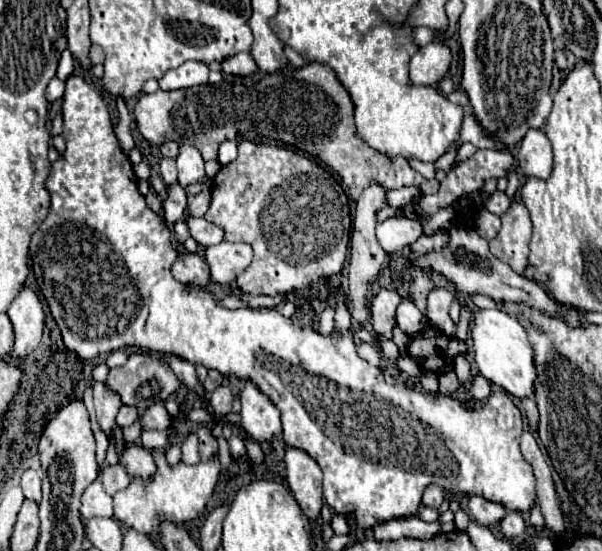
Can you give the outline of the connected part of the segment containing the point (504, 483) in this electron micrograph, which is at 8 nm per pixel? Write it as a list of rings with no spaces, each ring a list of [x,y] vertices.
[[[71,75],[65,83],[65,95],[63,95],[63,137],[67,143],[65,153],[61,155],[61,159],[57,159],[51,165],[51,173],[45,181],[45,189],[51,195],[51,205],[49,205],[49,213],[45,217],[45,221],[39,225],[39,229],[33,233],[31,237],[31,259],[33,259],[33,271],[35,271],[35,279],[37,285],[41,287],[43,281],[43,297],[47,299],[47,305],[51,309],[51,315],[55,319],[55,323],[61,329],[61,337],[63,343],[69,351],[73,351],[79,359],[83,361],[91,361],[95,357],[105,357],[115,349],[121,347],[141,347],[141,349],[151,349],[151,351],[159,351],[165,355],[177,355],[189,363],[201,363],[207,369],[215,369],[219,371],[223,377],[235,377],[235,379],[251,379],[255,383],[255,387],[271,401],[275,403],[275,407],[281,413],[283,419],[283,441],[289,447],[299,447],[303,451],[307,451],[321,467],[323,471],[323,497],[327,501],[327,505],[335,514],[347,515],[353,513],[357,517],[357,525],[361,529],[369,529],[375,527],[375,523],[383,523],[389,519],[399,519],[399,517],[411,517],[417,513],[419,505],[421,505],[421,495],[425,491],[427,485],[435,483],[441,489],[453,493],[453,495],[479,495],[487,501],[499,503],[503,507],[507,507],[509,511],[521,511],[527,513],[537,505],[537,489],[535,489],[535,475],[533,475],[533,467],[523,459],[521,451],[519,451],[519,437],[523,431],[523,417],[519,407],[511,401],[507,391],[493,391],[487,399],[487,403],[481,409],[472,409],[463,407],[459,401],[455,401],[451,395],[437,395],[437,393],[417,393],[413,389],[409,389],[407,385],[399,383],[397,379],[393,379],[391,375],[383,373],[377,367],[371,367],[365,359],[361,359],[357,355],[357,345],[355,345],[355,337],[353,337],[353,327],[351,327],[351,315],[349,315],[349,307],[347,303],[339,301],[335,307],[335,329],[329,337],[323,337],[319,331],[315,331],[313,327],[303,327],[297,323],[295,317],[285,319],[277,309],[223,309],[217,305],[217,301],[199,287],[187,287],[179,281],[173,279],[171,275],[171,255],[177,255],[175,247],[171,245],[171,233],[169,227],[161,221],[161,217],[157,213],[153,213],[143,195],[137,189],[137,179],[133,175],[133,167],[127,159],[127,155],[121,151],[117,137],[113,133],[113,125],[109,119],[109,111],[101,99],[101,95],[95,91],[93,85],[85,83],[83,77],[79,75]]]

